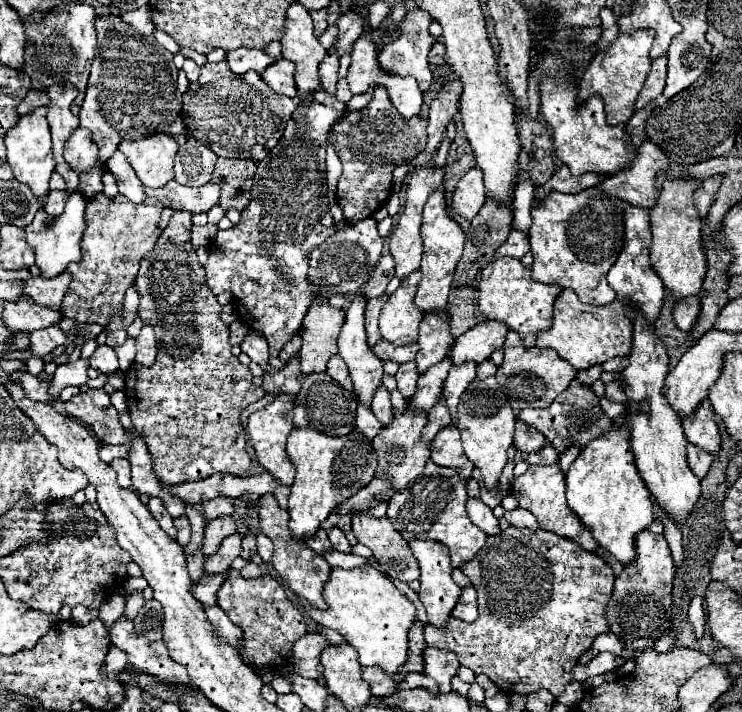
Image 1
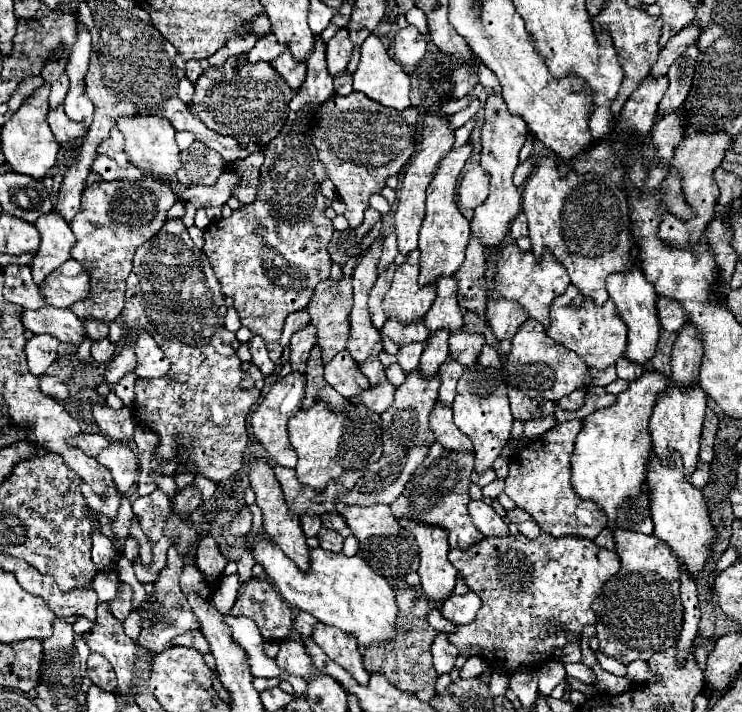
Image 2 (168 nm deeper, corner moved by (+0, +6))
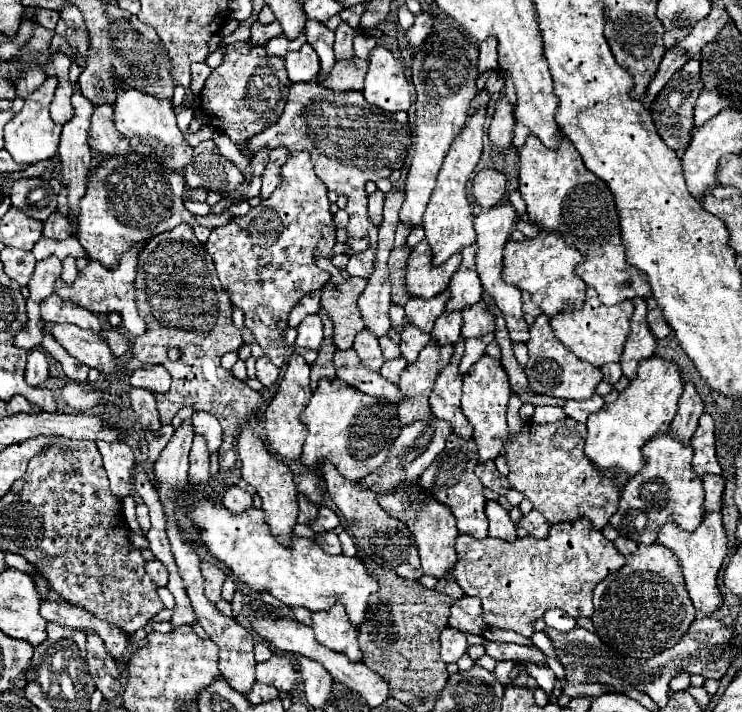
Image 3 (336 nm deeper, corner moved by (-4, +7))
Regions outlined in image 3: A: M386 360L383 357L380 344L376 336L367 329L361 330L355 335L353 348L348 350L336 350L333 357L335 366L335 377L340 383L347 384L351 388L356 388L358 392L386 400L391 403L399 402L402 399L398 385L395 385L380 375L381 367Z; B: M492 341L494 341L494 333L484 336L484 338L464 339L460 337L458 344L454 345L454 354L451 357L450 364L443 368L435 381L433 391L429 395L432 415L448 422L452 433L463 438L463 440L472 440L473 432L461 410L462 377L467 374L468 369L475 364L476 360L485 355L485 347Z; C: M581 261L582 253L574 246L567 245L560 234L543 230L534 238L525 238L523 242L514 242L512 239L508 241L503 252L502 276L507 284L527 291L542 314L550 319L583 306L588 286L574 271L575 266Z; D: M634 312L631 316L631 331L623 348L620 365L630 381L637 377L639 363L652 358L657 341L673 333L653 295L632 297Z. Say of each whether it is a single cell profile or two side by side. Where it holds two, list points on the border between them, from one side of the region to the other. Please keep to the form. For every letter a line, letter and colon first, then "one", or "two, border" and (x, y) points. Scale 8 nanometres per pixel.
A: two, border (353, 347), (360, 361), (368, 369), (379, 372)
B: two, border (464, 339), (460, 348), (459, 359), (455, 365), (456, 370), (462, 376)
C: one
D: two, border (646, 297), (646, 322), (649, 329), (658, 338)

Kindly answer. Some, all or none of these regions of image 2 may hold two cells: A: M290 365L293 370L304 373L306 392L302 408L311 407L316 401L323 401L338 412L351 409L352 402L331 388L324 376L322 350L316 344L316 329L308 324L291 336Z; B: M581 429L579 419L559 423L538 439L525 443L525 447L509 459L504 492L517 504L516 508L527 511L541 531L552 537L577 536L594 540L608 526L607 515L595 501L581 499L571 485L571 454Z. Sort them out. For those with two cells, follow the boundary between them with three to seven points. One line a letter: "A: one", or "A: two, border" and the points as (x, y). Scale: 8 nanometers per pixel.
A: two, border (316, 344), (309, 351), (304, 374)
B: one

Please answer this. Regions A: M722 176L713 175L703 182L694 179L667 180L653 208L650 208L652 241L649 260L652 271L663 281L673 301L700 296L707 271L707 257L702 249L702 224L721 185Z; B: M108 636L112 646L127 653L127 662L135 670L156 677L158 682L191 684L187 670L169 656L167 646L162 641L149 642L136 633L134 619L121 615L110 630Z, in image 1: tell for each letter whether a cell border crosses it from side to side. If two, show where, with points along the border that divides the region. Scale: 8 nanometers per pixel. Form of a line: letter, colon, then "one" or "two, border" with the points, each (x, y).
A: two, border (700, 182), (693, 191), (692, 200), (696, 211), (703, 220)
B: one

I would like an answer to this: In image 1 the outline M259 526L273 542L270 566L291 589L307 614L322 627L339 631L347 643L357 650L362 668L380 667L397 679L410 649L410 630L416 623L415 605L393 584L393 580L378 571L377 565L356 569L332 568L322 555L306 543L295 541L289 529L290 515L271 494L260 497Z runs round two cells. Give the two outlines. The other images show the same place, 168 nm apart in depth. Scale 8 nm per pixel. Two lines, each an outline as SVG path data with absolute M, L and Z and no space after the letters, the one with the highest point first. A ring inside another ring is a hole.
M271 494L260 497L259 502L259 526L261 532L273 542L274 553L270 566L274 568L279 577L291 589L296 598L307 600L308 603L319 610L326 610L328 606L323 598L325 584L330 577L331 565L322 555L311 550L306 543L295 541L289 529L290 515L288 510L282 509L277 498Z
M377 565L356 567L356 569L331 569L330 577L325 584L323 598L328 606L326 610L319 610L311 606L307 600L298 598L307 614L322 627L339 631L347 643L357 650L358 660L362 668L380 667L384 673L397 679L404 663L407 663L410 649L410 630L416 623L415 605L393 584L393 580L378 571Z

